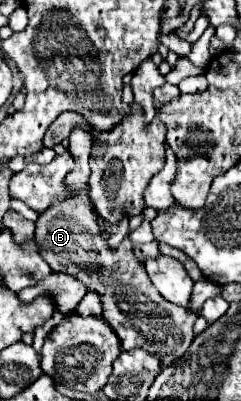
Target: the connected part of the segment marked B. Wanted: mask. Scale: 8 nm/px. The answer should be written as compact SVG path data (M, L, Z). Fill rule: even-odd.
M73 130L69 136L69 154L75 160L75 168L67 174L67 196L61 202L51 204L37 220L35 244L41 258L49 264L51 272L65 272L85 284L89 292L95 292L103 304L103 320L113 328L123 344L123 350L145 348L161 356L161 368L171 364L175 358L185 354L193 342L193 322L197 316L185 312L175 304L167 302L151 284L145 266L135 258L131 238L125 236L119 248L107 248L103 232L99 232L97 214L87 196L89 180L89 154L91 134L85 130ZM135 318L149 318L149 322L135 322Z

